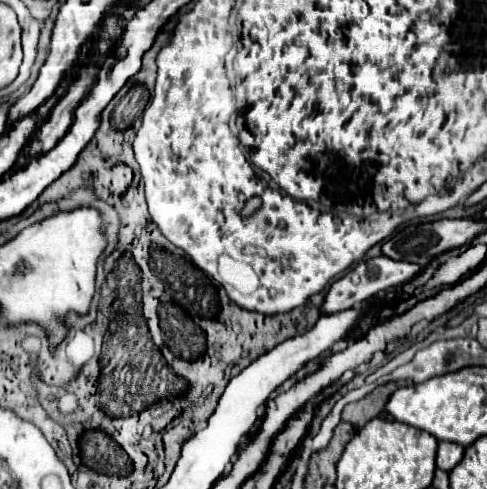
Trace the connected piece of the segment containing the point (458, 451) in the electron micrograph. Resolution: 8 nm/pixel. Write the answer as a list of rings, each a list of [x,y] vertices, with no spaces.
[[[442,441],[438,445],[438,455],[436,455],[436,465],[444,471],[450,471],[454,469],[464,457],[464,447],[458,445],[458,443],[446,443]]]

